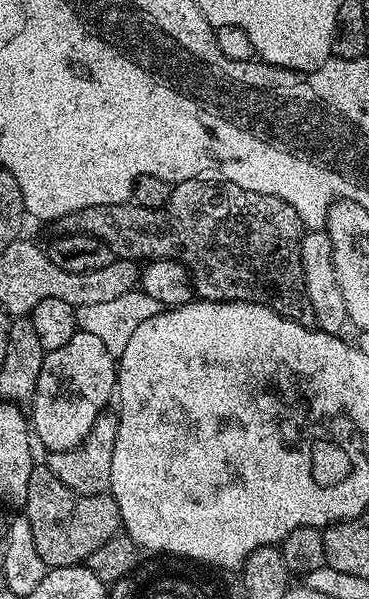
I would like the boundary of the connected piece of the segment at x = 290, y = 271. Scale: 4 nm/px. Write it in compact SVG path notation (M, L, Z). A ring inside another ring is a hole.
M207 177L191 178L173 185L170 200L166 200L164 207L146 208L134 200L87 206L62 216L58 226L59 233L64 236L84 234L87 238L99 238L120 258L178 260L191 274L195 297L200 300L272 304L275 298L284 298L291 290L299 291L304 285L300 242L306 227L298 212L278 196L250 192L246 188L238 188L238 184L233 182L209 180Z

